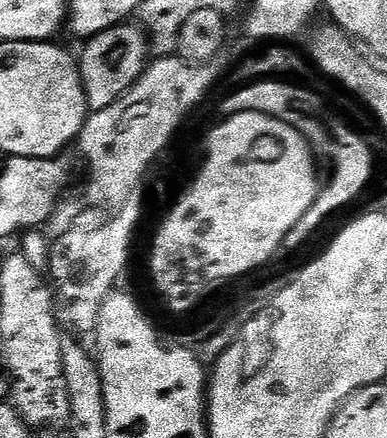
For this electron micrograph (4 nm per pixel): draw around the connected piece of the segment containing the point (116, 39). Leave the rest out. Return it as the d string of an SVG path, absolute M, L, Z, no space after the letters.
M122 24L112 26L110 30L104 30L101 34L96 34L84 43L85 51L79 54L79 69L81 72L81 83L85 89L85 97L89 99L90 111L102 110L111 104L115 104L121 97L128 92L134 84L139 81L141 75L145 73L150 65L151 43L146 31L140 25Z

